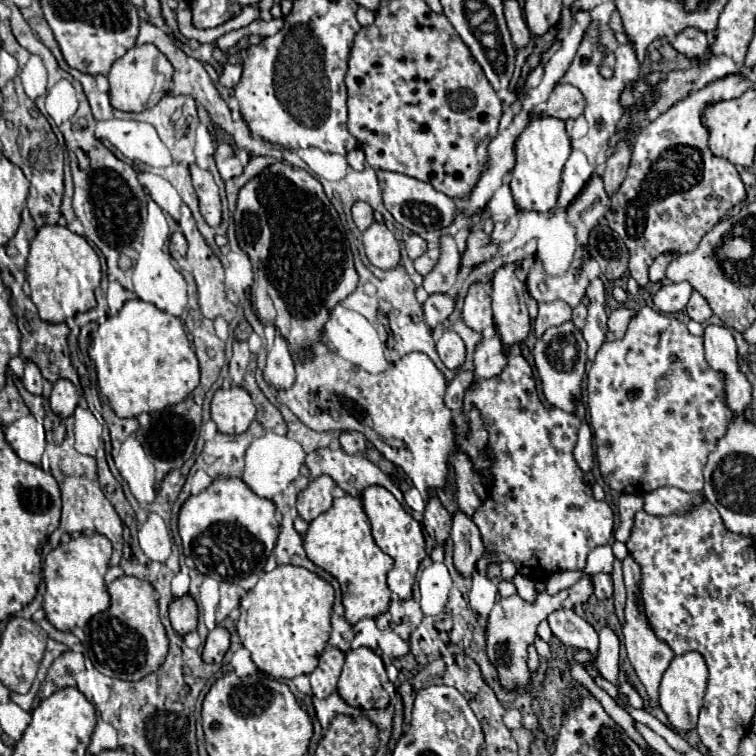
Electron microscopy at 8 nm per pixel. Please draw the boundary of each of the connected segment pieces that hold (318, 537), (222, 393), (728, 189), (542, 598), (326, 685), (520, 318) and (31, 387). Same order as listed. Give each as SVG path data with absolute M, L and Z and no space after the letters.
M350 495L336 497L330 511L322 513L310 523L310 529L304 537L304 549L316 567L328 571L338 579L342 589L342 603L346 609L346 621L350 625L388 611L392 591L388 589L386 575L394 567L394 561L374 543L370 523L364 515L360 499Z
M244 387L218 389L212 397L210 411L218 431L228 435L244 433L256 415L256 407Z
M742 73L726 75L718 81L712 81L706 87L692 91L688 97L684 97L682 101L672 105L656 121L646 125L634 139L632 163L628 167L628 175L622 181L620 189L610 197L610 209L606 213L606 221L612 227L612 231L616 231L624 239L624 243L630 251L630 265L628 265L630 277L636 279L640 289L644 289L648 285L648 267L660 253L666 253L666 251L690 253L690 251L694 251L698 247L700 239L734 205L744 201L746 189L744 189L744 183L742 183L736 167L732 163L728 163L726 159L714 157L708 149L708 131L702 123L702 109L710 101L736 99L750 87L752 87L752 79Z
M582 577L576 585L556 593L556 595L548 595L548 593L538 593L536 599L532 603L524 601L520 595L512 595L506 599L500 599L488 619L488 627L486 627L486 651L488 651L488 659L492 661L492 665L496 667L498 675L500 675L500 683L506 691L528 691L530 689L530 671L526 667L526 657L528 657L528 647L534 643L536 639L536 627L556 609L564 609L564 607L574 607L578 603L584 603L588 597L592 595L592 583L590 577Z
M326 645L318 667L310 673L312 695L318 699L326 699L336 691L336 683L340 679L340 669L344 665L344 653Z
M506 265L502 269L496 271L494 279L492 279L492 313L494 313L494 325L496 325L496 333L500 335L500 339L504 339L504 347L508 347L508 355L514 353L528 337L530 333L530 317L528 317L528 309L526 309L526 285L522 281L518 281L516 277L518 267L516 265Z
M26 363L26 373L24 373L22 383L24 383L26 391L30 391L32 395L42 395L46 379L40 375L40 371L38 371L38 367L34 363Z

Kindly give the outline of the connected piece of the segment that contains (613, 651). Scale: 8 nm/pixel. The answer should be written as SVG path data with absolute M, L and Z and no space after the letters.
M604 627L600 631L600 647L596 651L596 667L598 671L618 687L618 651L620 643L612 629Z

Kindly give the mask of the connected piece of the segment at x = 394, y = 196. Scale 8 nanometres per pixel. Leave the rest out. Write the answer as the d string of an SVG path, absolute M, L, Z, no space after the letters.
M378 171L380 187L382 187L382 197L384 197L384 207L392 213L392 217L406 229L410 229L416 235L424 235L428 231L438 231L446 229L454 223L456 219L456 201L442 191L436 191L430 183L412 179L404 173L392 173L392 171Z

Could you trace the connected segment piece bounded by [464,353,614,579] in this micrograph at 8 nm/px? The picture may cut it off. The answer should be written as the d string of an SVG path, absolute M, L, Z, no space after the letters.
M520 353L510 355L500 375L482 379L466 391L464 411L470 411L472 405L482 413L496 459L488 497L474 513L486 547L478 571L484 575L490 561L506 559L514 561L518 573L530 579L560 569L584 569L588 553L612 539L614 513L606 501L592 497L592 489L584 485L584 473L572 457L582 421L540 403L532 369Z

